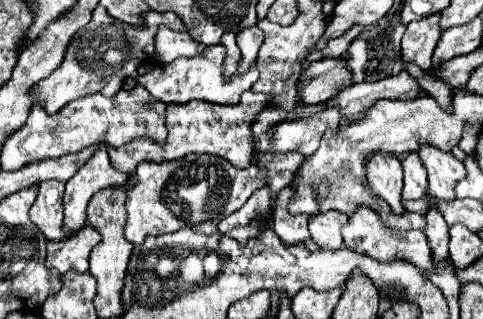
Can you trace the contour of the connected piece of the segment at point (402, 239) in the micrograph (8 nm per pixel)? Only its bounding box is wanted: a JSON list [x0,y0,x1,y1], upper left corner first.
[342,207,444,271]

